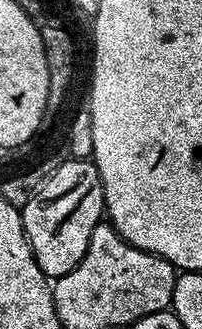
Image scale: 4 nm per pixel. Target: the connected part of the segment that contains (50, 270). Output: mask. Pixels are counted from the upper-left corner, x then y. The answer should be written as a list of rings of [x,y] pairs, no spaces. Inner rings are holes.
[[[68,159],[61,163],[55,171],[43,179],[37,191],[28,196],[21,212],[25,235],[29,239],[29,247],[33,251],[33,255],[37,259],[37,267],[41,267],[41,271],[49,279],[69,275],[69,271],[73,271],[73,267],[77,267],[81,263],[81,259],[89,247],[89,239],[93,235],[93,231],[105,217],[103,184],[94,160]]]

